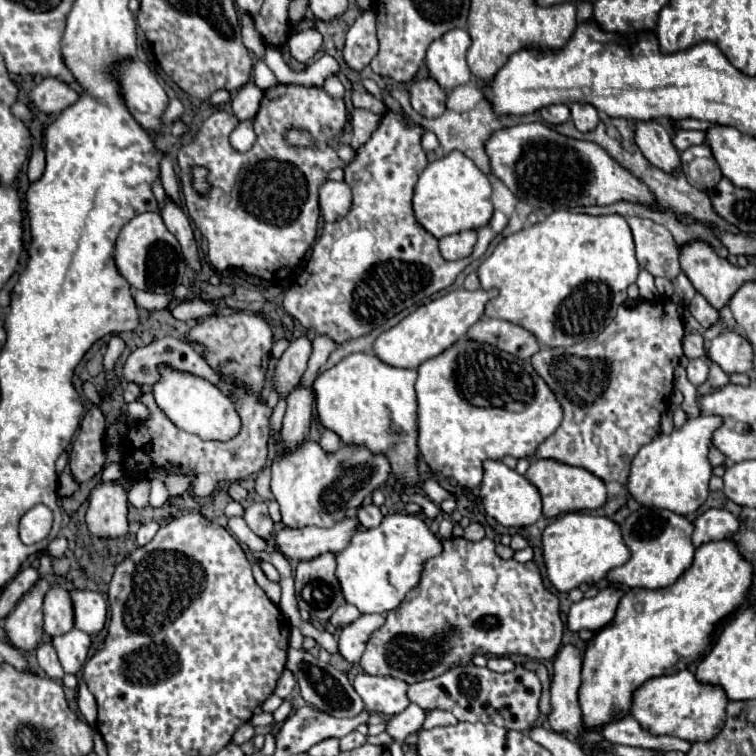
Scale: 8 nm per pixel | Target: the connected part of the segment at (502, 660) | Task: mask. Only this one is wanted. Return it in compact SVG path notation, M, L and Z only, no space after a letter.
M491 657L487 661L487 667L495 673L507 673L507 671L513 671L515 663L509 659L509 657Z

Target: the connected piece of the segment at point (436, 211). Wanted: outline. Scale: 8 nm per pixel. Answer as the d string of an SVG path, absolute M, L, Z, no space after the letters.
M453 151L443 159L435 159L421 173L413 195L413 211L417 221L437 239L465 229L479 229L491 221L493 199L489 177L461 151Z

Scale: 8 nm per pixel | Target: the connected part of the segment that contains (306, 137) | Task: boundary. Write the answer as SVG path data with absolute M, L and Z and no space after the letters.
M291 129L291 131L287 131L285 139L287 139L289 145L295 145L295 147L311 147L313 145L313 139L311 139L311 135L307 131Z

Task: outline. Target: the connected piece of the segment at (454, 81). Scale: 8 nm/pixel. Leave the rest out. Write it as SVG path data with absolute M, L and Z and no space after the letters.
M463 29L447 31L441 39L429 45L425 57L427 71L445 91L465 85L471 79L471 71L465 61L469 45L471 37Z

